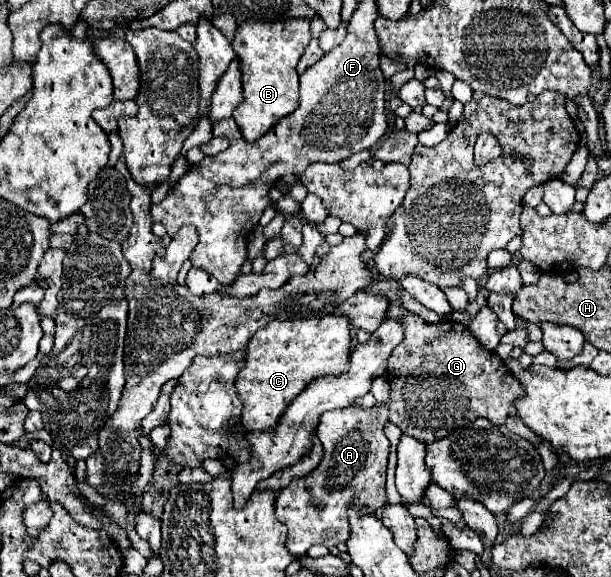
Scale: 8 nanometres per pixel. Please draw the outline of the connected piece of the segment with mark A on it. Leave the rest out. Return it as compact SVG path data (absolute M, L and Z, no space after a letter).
M374 405L370 409L362 409L362 407L334 409L320 417L320 423L316 427L316 435L324 445L324 457L320 465L308 475L296 481L290 481L290 485L278 491L278 497L276 497L276 517L288 527L286 549L294 557L304 557L312 545L336 547L338 543L344 543L350 537L348 507L352 501L362 505L368 513L374 513L376 509L386 505L386 465L388 465L388 453L390 453L390 443L384 435L386 421L388 421L386 405Z

